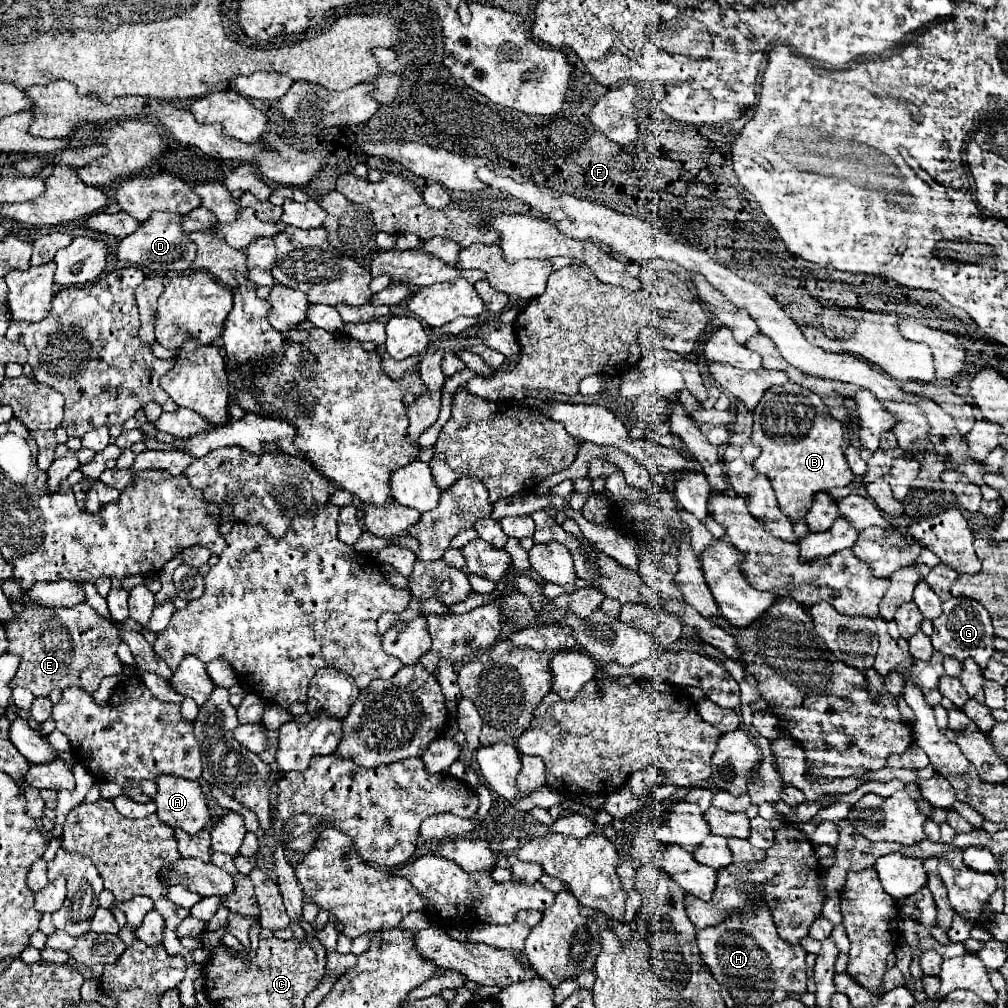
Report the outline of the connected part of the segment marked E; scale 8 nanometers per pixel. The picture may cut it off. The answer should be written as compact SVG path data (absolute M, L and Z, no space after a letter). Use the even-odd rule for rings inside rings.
M11 602L15 620L3 624L9 638L9 654L21 658L19 670L11 680L11 688L21 686L33 692L33 696L49 696L53 688L81 688L93 694L101 680L107 676L136 676L137 670L119 662L115 650L121 642L117 626L99 616L89 604L77 604L73 608L47 608L39 602Z

